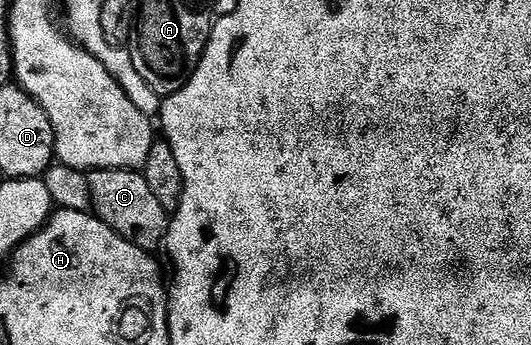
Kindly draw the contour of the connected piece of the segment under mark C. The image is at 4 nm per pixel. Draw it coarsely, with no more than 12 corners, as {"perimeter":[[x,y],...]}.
{"perimeter":[[140,171],[88,173],[92,213],[145,252],[170,213]]}

